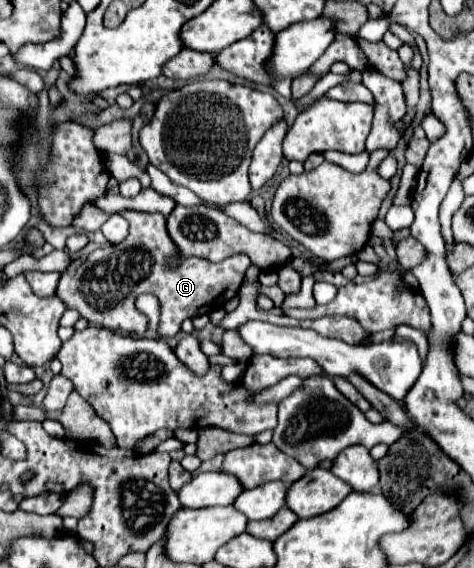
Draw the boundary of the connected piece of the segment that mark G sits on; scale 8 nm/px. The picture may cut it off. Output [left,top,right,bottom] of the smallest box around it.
[57,212,249,336]

